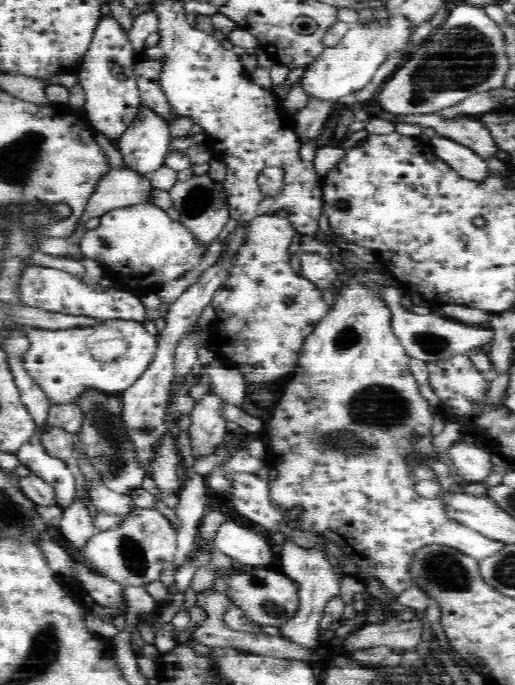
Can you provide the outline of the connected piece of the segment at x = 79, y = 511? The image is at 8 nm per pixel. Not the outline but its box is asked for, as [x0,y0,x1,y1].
[58,499,97,552]

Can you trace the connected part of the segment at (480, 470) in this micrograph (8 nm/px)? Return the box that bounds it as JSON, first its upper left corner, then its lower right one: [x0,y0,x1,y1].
[448,440,496,484]

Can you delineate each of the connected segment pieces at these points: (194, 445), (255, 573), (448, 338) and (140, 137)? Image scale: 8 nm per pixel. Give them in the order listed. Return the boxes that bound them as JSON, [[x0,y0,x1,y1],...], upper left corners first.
[[187,392,226,464],[225,564,298,626],[379,286,492,364],[119,101,173,176]]

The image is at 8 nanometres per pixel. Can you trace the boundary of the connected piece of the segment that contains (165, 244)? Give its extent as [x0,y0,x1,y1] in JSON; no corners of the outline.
[79,200,201,297]

